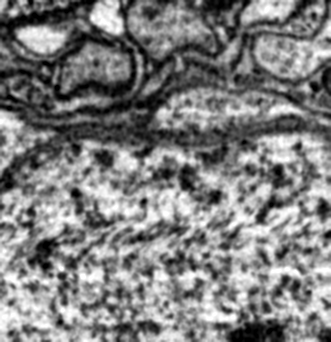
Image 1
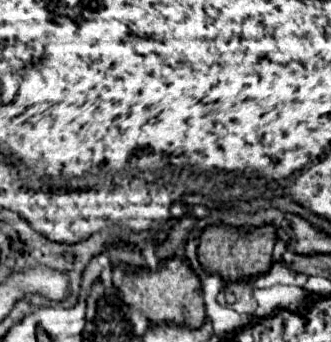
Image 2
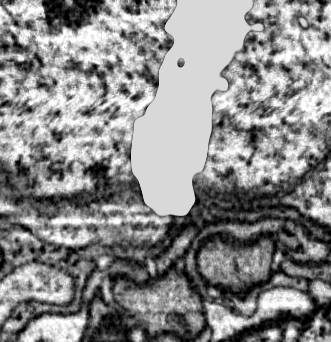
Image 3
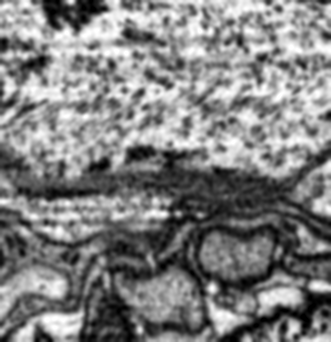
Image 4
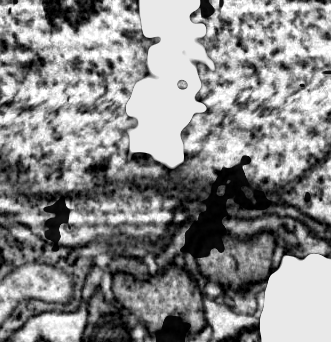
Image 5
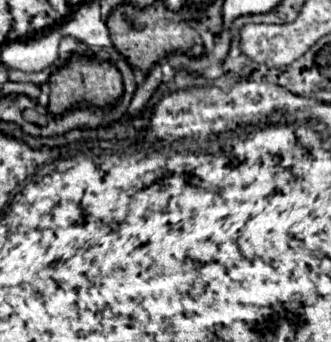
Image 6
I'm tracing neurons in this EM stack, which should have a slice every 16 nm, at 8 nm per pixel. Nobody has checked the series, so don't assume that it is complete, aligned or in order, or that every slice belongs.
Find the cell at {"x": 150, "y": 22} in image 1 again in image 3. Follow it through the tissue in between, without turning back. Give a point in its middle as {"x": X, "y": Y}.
{"x": 172, "y": 305}

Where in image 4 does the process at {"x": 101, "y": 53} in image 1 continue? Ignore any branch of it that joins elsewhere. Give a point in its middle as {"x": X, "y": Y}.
{"x": 233, "y": 260}

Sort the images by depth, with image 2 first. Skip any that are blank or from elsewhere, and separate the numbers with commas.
2, 4, 5, 3, 6, 1

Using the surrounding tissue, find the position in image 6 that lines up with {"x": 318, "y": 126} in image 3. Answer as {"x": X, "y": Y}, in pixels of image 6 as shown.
{"x": 20, "y": 235}

